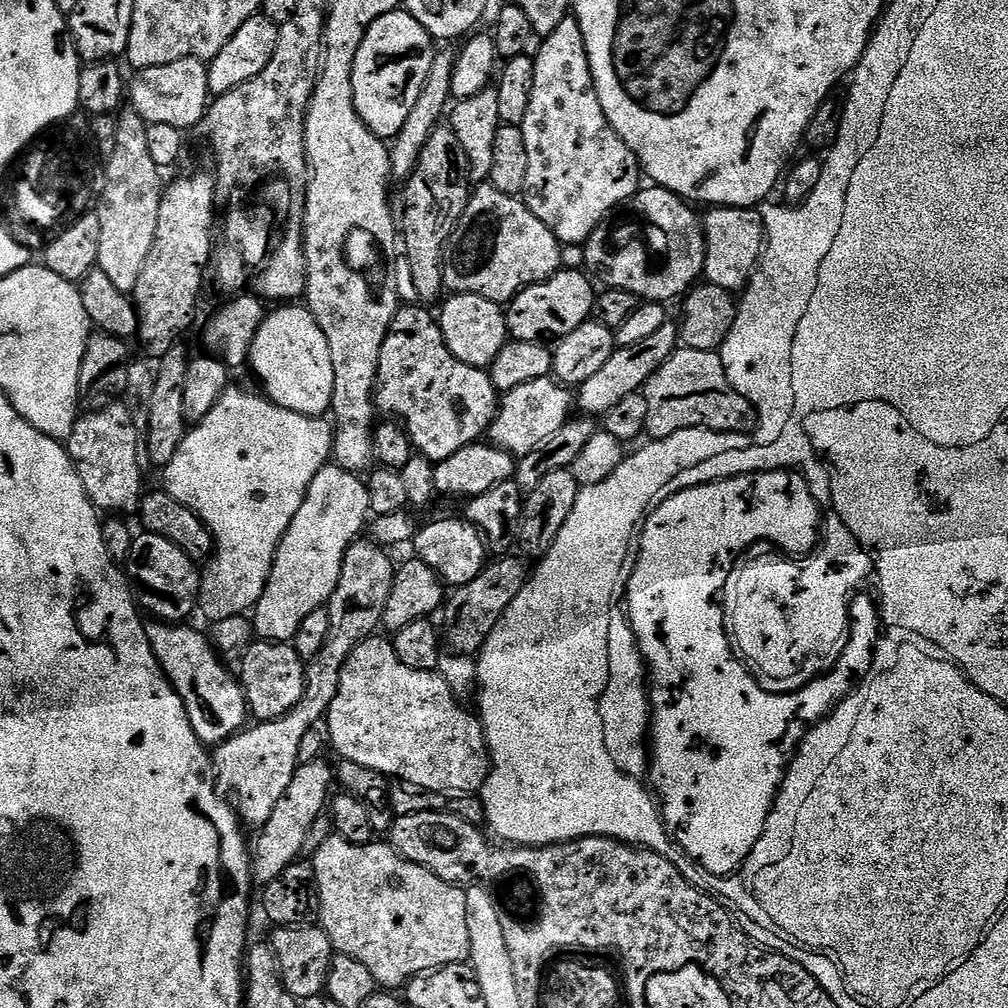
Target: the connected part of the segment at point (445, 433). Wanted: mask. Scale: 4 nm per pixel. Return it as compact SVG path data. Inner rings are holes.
M401 307L397 312L386 342L380 351L380 370L376 379L377 409L403 423L412 439L412 447L430 461L439 462L458 454L466 446L477 443L480 436L492 427L498 411L498 391L491 375L483 368L475 368L458 358L444 345L440 321L424 308Z

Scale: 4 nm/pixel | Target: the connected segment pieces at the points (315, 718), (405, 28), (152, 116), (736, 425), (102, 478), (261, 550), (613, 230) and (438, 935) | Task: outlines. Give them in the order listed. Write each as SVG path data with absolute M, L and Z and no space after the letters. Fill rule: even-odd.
M360 538L349 546L337 588L326 605L330 614L330 634L326 646L307 665L308 685L304 688L302 702L282 718L245 727L215 749L214 767L223 779L224 776L228 779L236 795L234 807L249 829L259 830L270 822L274 806L278 806L282 794L286 794L290 778L294 778L301 765L298 746L302 746L302 738L306 738L306 734L327 717L330 702L334 702L334 694L338 694L338 682L342 682L346 658L350 658L356 647L384 623L384 611L390 602L390 590L396 581L397 570L397 565L392 564L384 552L387 551L381 545L368 538Z
M406 10L382 14L366 30L362 46L358 46L358 58L354 58L354 104L366 126L381 140L391 141L402 130L402 126L406 126L410 110L414 110L430 74L437 67L436 47L438 44L434 37Z
M197 56L178 58L166 66L141 68L130 80L130 106L147 124L174 126L189 130L201 123L208 111L210 93L208 91L208 64Z
M677 347L676 353L648 379L642 391L646 406L650 406L646 432L652 440L665 440L670 434L678 434L678 430L691 428L752 434L760 422L756 407L734 390L719 351Z
M108 402L103 408L85 411L66 441L68 455L76 461L86 494L104 514L135 513L145 491L144 472L140 469L142 432L132 425L129 405L116 403L120 402Z
M230 386L220 395L214 410L206 418L200 420L199 424L189 427L188 435L185 436L178 454L174 454L174 458L168 463L167 468L163 469L163 491L170 493L178 502L182 502L182 506L194 510L194 514L198 514L206 522L206 526L212 532L212 539L216 541L215 553L207 565L207 568L209 567L208 572L206 568L200 581L200 602L198 608L201 613L204 611L209 616L209 621L215 622L222 618L234 618L235 616L251 613L255 609L256 603L262 598L268 579L271 577L272 564L276 560L276 551L278 551L284 535L287 534L289 526L294 522L295 515L298 514L303 500L307 497L308 487L314 482L318 472L322 471L325 465L329 463L330 457L333 455L334 428L329 421L328 424L326 421L327 419L324 418L303 416L294 410L286 410L263 394L255 396L254 393L247 392L244 388Z
M644 186L635 196L621 204L592 234L587 245L596 272L607 287L629 291L644 302L679 301L703 277L708 241L704 237L701 217L687 200L659 186Z
M333 834L311 857L310 863L312 869L316 872L316 881L318 882L318 894L320 895L320 915L318 917L319 927L323 928L324 933L330 938L333 949L339 955L354 958L354 962L362 962L370 974L374 974L377 985L384 990L400 990L408 984L409 981L417 976L431 974L437 969L450 967L452 965L463 965L469 959L468 951L470 950L470 926L468 925L468 915L466 914L466 894L464 888L458 884L447 884L438 878L430 870L410 862L404 856L399 856L391 843L373 842L371 844L352 844L349 840Z

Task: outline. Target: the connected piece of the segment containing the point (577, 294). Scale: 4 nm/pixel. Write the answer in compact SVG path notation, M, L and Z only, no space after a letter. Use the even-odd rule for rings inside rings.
M561 270L556 275L543 280L540 284L532 284L529 288L524 288L507 305L506 315L508 318L508 334L512 340L522 342L556 342L561 338L574 334L578 326L588 323L597 307L598 292L592 289L592 284L580 272L567 272Z

